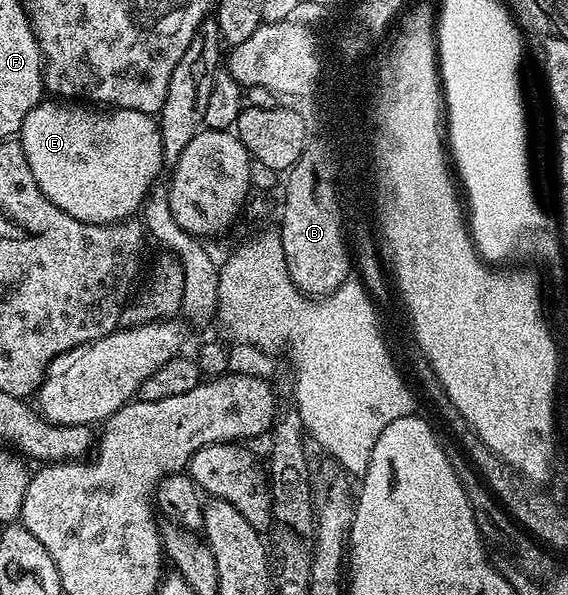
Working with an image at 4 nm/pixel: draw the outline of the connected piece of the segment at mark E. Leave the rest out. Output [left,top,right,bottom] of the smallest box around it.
[19,99,166,225]

